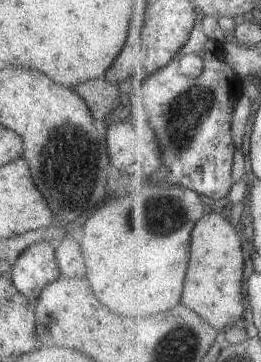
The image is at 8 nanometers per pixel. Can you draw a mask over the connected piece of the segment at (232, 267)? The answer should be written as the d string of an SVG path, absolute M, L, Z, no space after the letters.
M211 211L200 219L192 233L192 260L182 304L203 317L220 334L234 325L242 324L245 313L245 261L241 247L241 237L237 235L235 227L225 217L217 213L213 215Z

